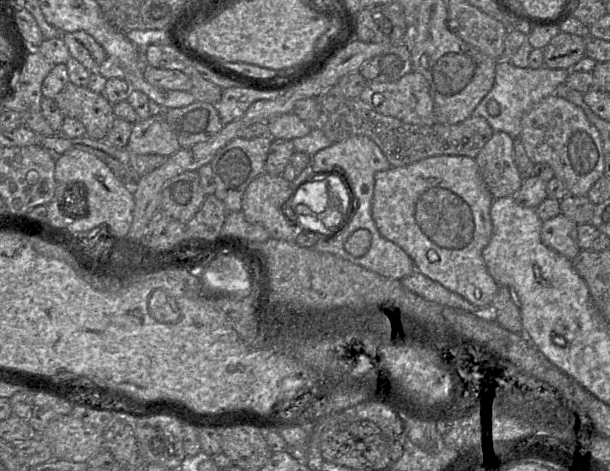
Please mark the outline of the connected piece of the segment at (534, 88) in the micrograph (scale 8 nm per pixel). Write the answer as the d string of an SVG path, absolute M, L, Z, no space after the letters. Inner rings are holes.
M508 59L497 60L494 84L473 110L472 115L483 117L493 131L503 131L513 138L519 138L524 115L543 98L554 94L556 88L566 82L568 73L569 70L565 69L552 69L545 66L537 69L523 68L513 65ZM491 100L495 100L500 106L500 113L497 116L491 116L487 112L486 106Z

